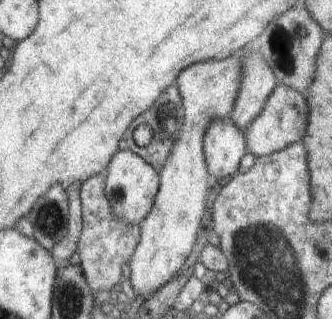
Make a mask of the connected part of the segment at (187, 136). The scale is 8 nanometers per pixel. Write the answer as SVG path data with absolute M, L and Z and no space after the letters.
M247 48L226 59L200 61L186 67L175 80L182 97L185 125L170 155L159 170L159 187L150 213L140 223L140 239L130 257L130 283L138 297L152 297L164 283L183 270L182 265L197 243L198 230L206 215L209 191L207 167L202 153L204 136L214 119L229 117L244 81L244 57Z

